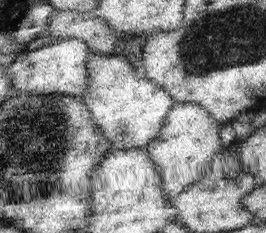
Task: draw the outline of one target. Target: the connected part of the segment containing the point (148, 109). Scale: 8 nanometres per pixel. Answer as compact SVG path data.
M89 54L85 62L85 78L87 86L79 96L81 104L89 112L89 120L93 122L95 130L101 132L103 140L107 140L111 146L111 152L145 148L161 134L161 122L175 102L171 102L163 90L153 86L143 76L139 78L133 64L125 56Z

